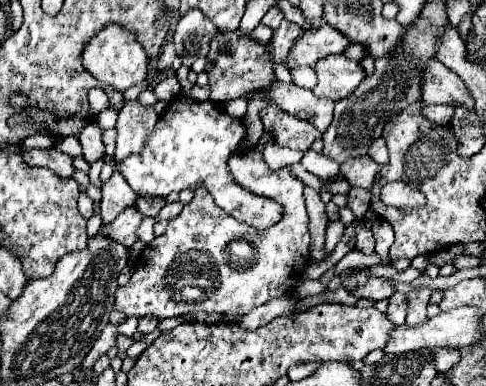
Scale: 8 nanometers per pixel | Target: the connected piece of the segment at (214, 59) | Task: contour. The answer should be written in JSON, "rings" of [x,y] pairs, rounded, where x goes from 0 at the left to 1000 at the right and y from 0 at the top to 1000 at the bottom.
{"rings":[[[494,78],[444,83],[444,93],[432,109],[432,135],[424,145],[424,192],[436,223],[432,254],[444,264],[469,264],[481,254],[514,259],[523,244],[556,228],[568,212],[564,171],[556,161],[547,119],[531,114],[514,88],[498,88]]]}

